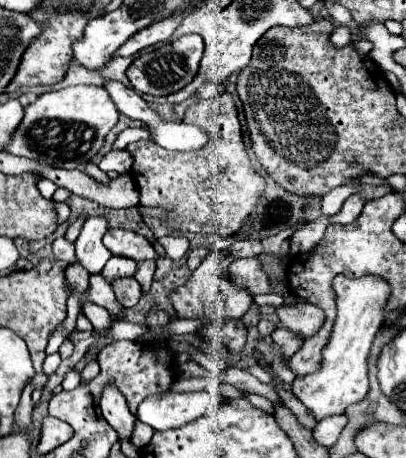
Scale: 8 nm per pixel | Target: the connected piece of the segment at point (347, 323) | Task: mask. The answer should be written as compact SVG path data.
M337 275L333 281L337 317L327 345L321 351L321 367L309 375L295 375L293 395L313 413L317 421L341 415L351 403L361 401L369 391L367 355L375 333L383 325L383 315L389 299L389 283L377 275L349 279Z

